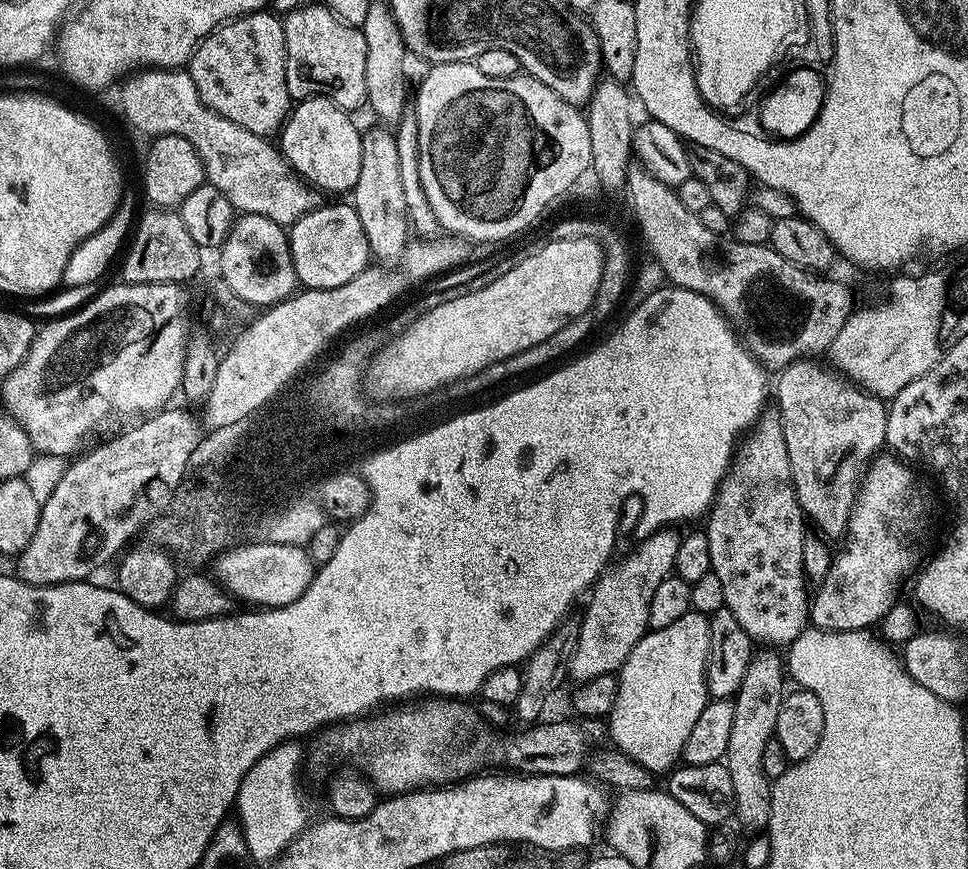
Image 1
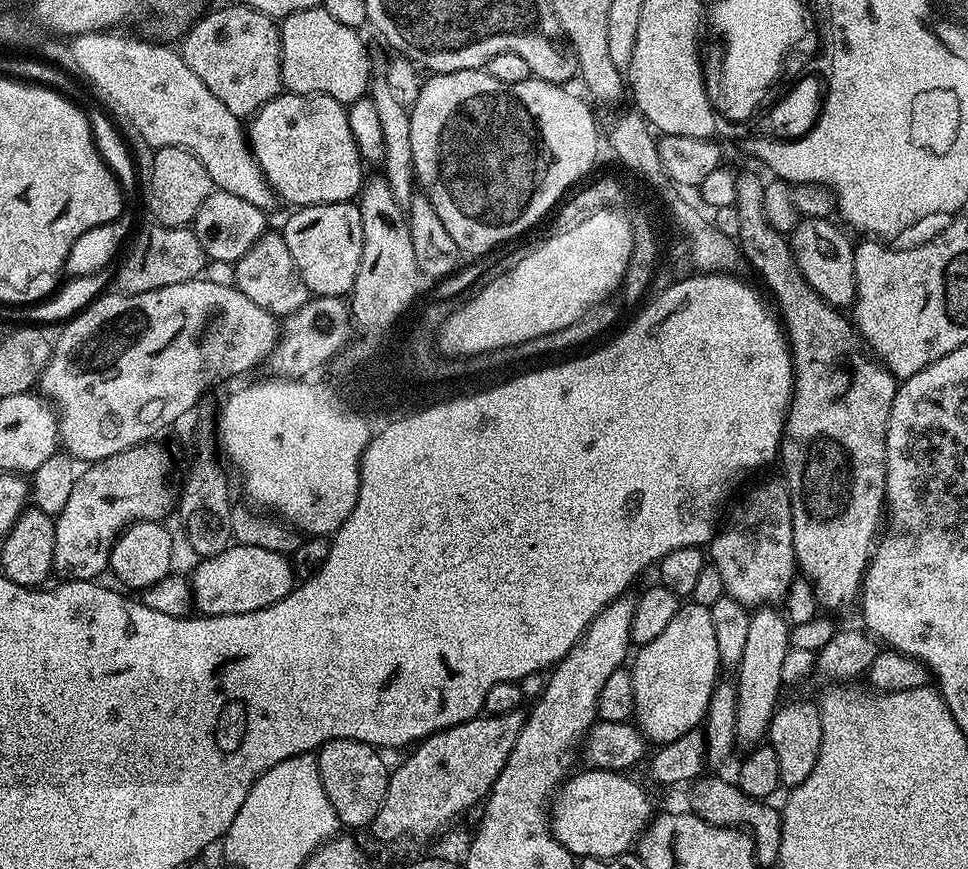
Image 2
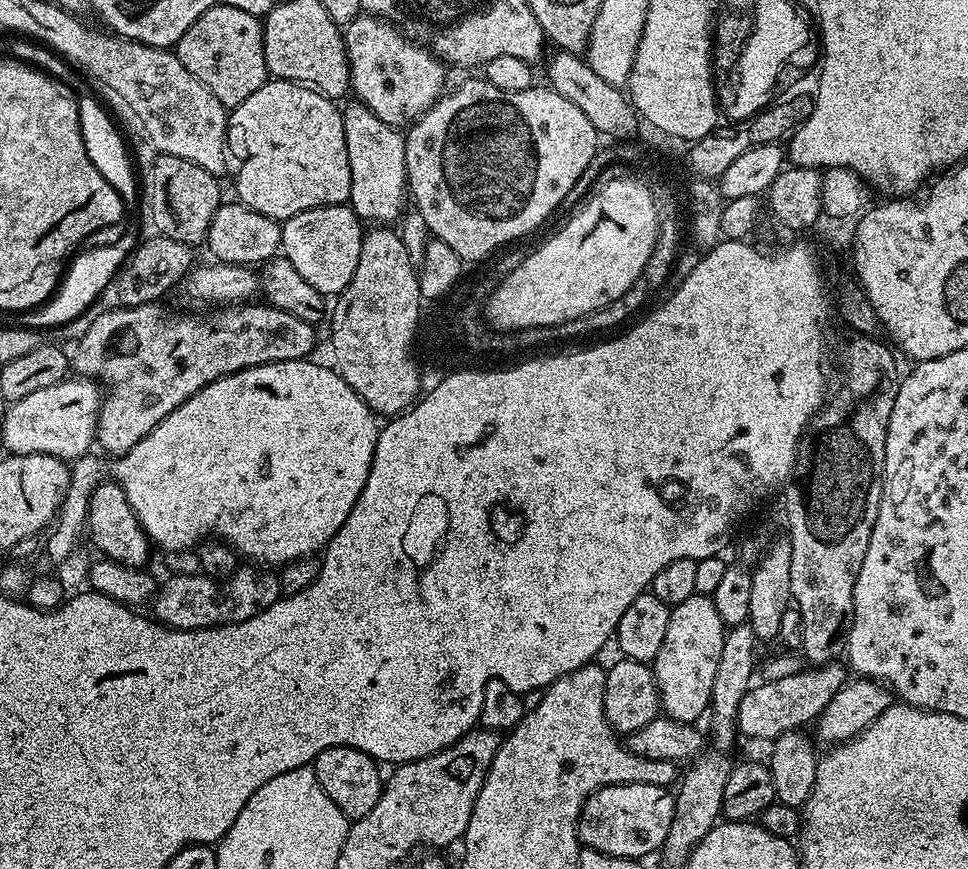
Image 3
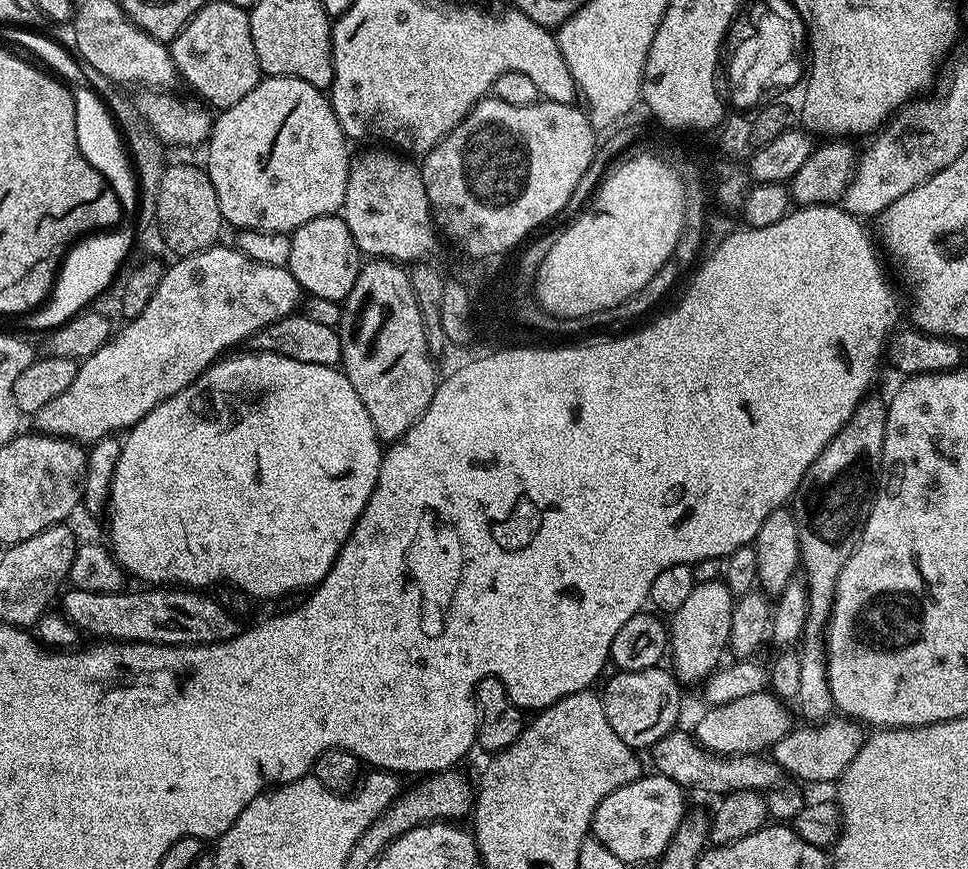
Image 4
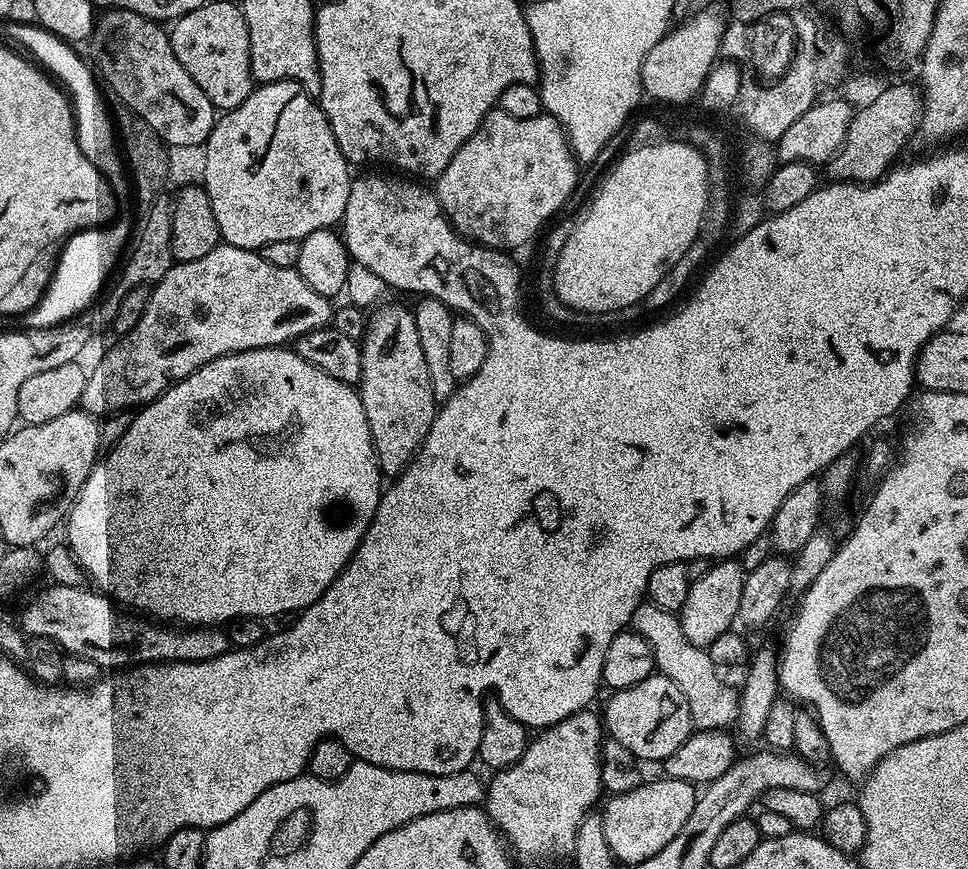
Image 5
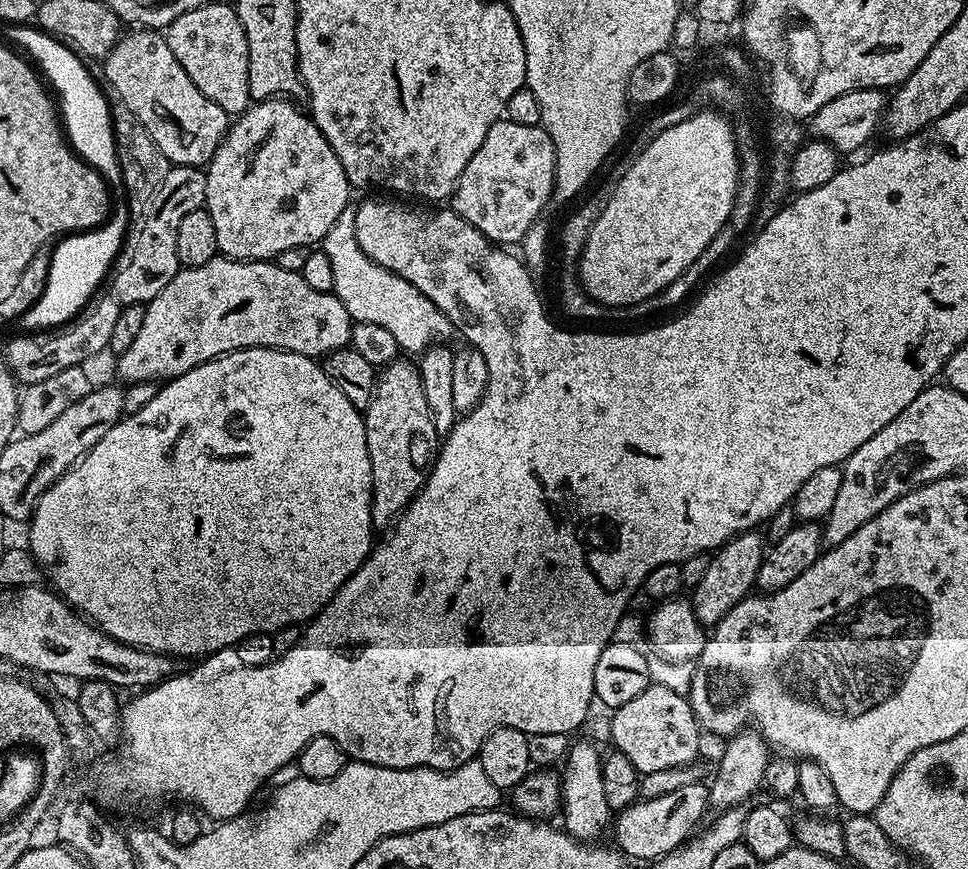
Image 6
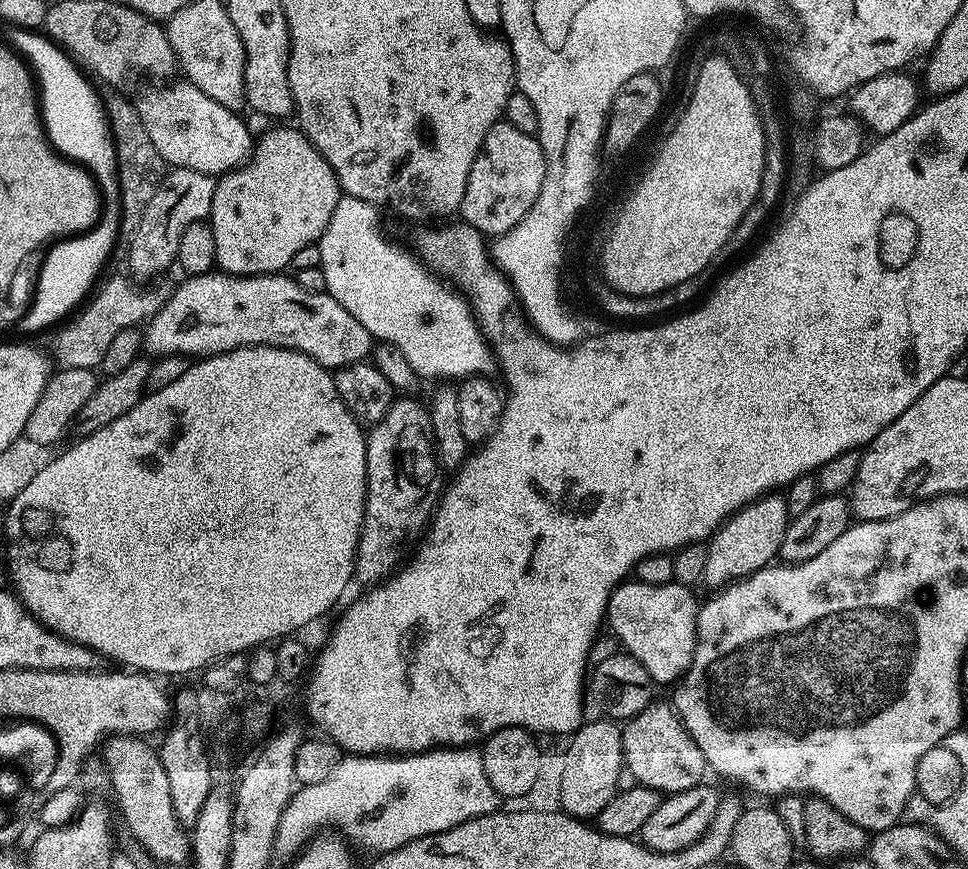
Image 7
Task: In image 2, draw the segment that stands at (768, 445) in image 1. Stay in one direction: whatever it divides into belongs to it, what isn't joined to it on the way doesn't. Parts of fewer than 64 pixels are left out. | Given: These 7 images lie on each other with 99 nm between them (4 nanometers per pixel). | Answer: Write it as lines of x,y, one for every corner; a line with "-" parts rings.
780,480
764,482
752,489
748,496
738,501
736,505
734,504
731,505
731,508
733,507
732,513
730,513
730,508
722,527
710,541
711,567
716,568
718,574
722,574
725,593
733,596
745,608
755,610
775,605
777,602
783,601
784,597
788,595
792,582
798,576
796,555
794,554
792,511
790,510
787,485

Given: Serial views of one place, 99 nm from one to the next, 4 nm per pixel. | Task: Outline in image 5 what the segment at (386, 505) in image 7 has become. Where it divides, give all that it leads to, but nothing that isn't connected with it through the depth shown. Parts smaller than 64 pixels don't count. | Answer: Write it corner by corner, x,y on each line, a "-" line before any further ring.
384,302
371,315
366,320
364,339
359,341
362,378
358,391
366,410
366,422
370,422
381,473
395,478
420,451
436,417
438,401
430,390
430,370
426,370
426,357
422,355
413,309

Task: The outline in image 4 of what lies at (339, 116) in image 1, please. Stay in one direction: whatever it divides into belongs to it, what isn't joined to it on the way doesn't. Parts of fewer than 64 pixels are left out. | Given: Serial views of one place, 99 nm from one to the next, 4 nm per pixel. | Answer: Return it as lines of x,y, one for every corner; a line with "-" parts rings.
264,76
242,102
234,102
234,106
223,109
212,121
212,135
206,141
208,148
208,164
206,171
210,182
214,182
214,194
218,194
218,206
224,216
225,225
236,227
236,230
249,228
259,232
287,232
296,231
298,226
306,226
306,222
314,222
314,218
337,215
343,209
346,198
346,178
348,177
348,165
350,163
350,151
348,152
349,137
345,136
342,126
332,109
332,101
321,89
316,88
310,82
293,76

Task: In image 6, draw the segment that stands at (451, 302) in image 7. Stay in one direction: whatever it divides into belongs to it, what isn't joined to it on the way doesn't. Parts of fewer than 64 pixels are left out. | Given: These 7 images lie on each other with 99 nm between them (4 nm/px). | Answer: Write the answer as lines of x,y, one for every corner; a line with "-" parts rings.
351,207
344,208
338,214
338,222
330,226
322,241
322,251
326,258
330,258
330,266
334,269
334,286
332,291
346,306
353,321
374,322
374,326
382,326
389,334
394,334
394,342
405,353
419,354
425,348
432,347
437,342
447,341
448,335
453,335
454,329
448,316
422,294
422,290
415,288
406,278
398,278
390,270
378,266
358,246
358,238
354,234
355,211

